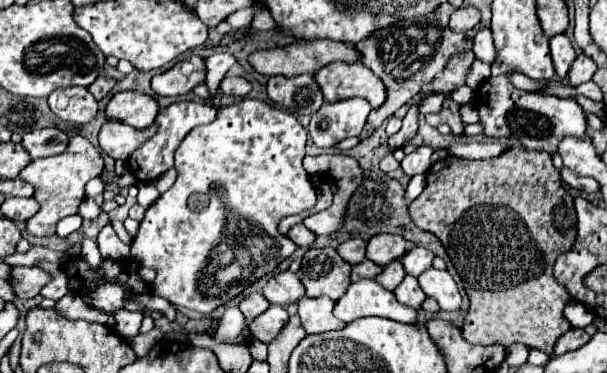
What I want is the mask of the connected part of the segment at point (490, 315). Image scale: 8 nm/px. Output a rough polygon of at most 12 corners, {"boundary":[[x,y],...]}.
{"boundary":[[544,151],[430,167],[410,203],[474,345],[552,355],[574,199]]}

